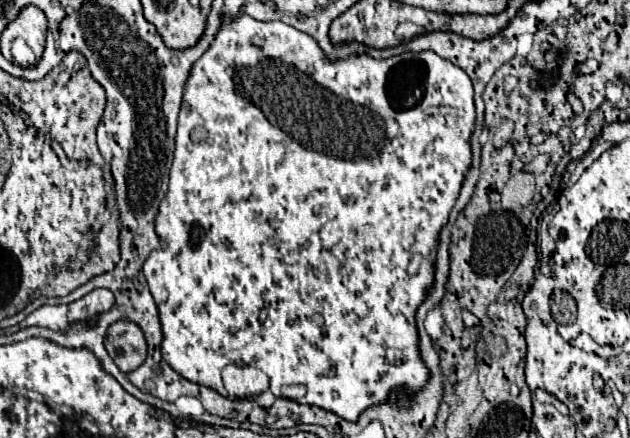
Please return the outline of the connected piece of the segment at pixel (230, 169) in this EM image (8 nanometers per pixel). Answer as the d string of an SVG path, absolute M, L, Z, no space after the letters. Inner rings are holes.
M238 16L236 20L232 20L230 24L222 26L220 32L216 34L214 44L204 52L204 56L192 66L190 78L186 82L184 88L184 100L182 100L182 108L180 108L180 118L178 118L178 134L176 134L176 150L174 150L174 164L172 164L172 172L170 172L170 184L168 184L168 194L160 204L160 212L156 218L156 234L160 238L160 246L156 250L150 252L148 260L144 262L144 276L148 280L150 292L156 300L156 306L160 310L160 322L162 322L162 332L164 332L164 340L162 340L162 356L164 360L184 378L188 378L190 382L214 388L216 392L224 394L224 386L222 386L222 378L220 378L220 370L234 362L234 364L248 364L248 366L258 366L262 368L268 378L270 378L270 390L276 398L290 398L294 402L300 404L300 400L306 400L306 404L312 406L320 406L324 410L330 410L334 414L338 414L344 420L356 422L360 412L364 412L368 406L384 402L388 398L388 392L396 386L404 386L410 390L418 390L420 386L426 384L428 380L428 370L422 364L420 356L418 356L418 332L416 332L416 322L414 322L414 314L416 308L420 306L420 302L426 296L426 290L430 288L432 280L434 280L434 258L436 258L436 240L438 240L438 232L440 228L446 224L448 214L458 198L464 174L470 166L470 134L474 130L474 90L472 90L472 82L468 78L468 74L454 66L448 60L442 60L440 56L436 56L434 52L406 52L400 56L392 56L386 60L374 60L370 56L352 56L346 60L338 60L338 62L328 62L324 58L324 52L318 48L318 44L304 32L284 24L284 22L258 22L250 16Z

